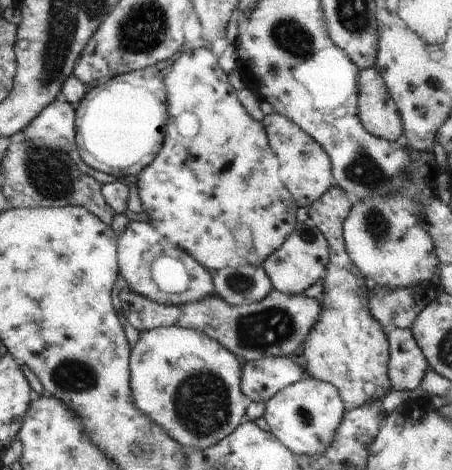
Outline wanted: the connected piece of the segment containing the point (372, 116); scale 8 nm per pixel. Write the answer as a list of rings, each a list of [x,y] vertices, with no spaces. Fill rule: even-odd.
[[[375,67],[358,74],[358,117],[377,138],[391,142],[403,138],[400,112]]]

